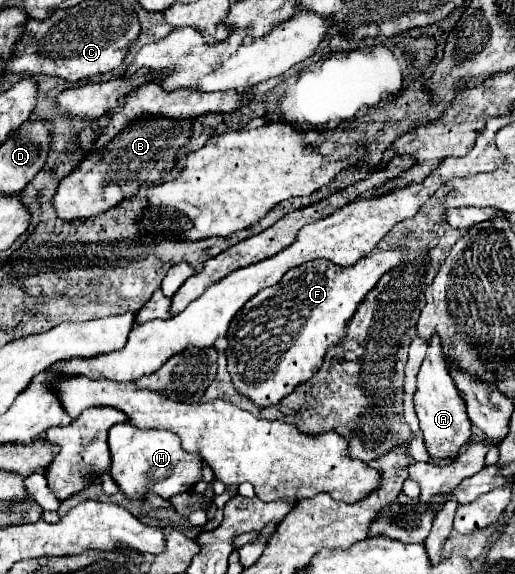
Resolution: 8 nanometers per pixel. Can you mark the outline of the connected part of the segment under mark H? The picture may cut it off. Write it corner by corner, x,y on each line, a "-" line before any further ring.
115,424
109,430
109,448
111,448
111,458
113,458
109,474
119,484
119,488
123,490
123,494
129,500
141,500
147,492
155,492
161,498
169,500
175,494
193,490
193,486
203,478
203,460
201,460
201,456
185,452
181,448
179,438
169,430
141,430
141,428
135,428
131,424

